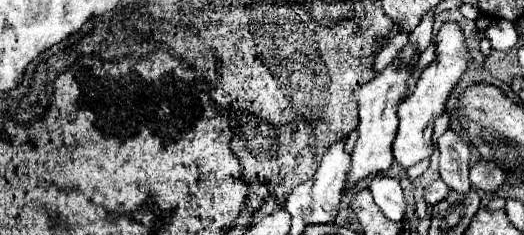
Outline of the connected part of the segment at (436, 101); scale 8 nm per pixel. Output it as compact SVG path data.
M456 21L442 23L442 27L436 33L434 49L436 49L434 51L434 55L436 55L434 61L422 71L414 93L408 99L404 99L404 103L398 109L400 125L398 125L398 133L396 133L396 141L392 145L392 151L394 151L394 161L400 163L404 169L408 169L414 163L418 163L418 161L432 155L434 145L432 145L430 137L432 137L432 131L434 131L434 121L442 115L444 103L446 103L452 87L456 85L460 75L472 63L472 53L470 53L468 45L466 45L464 31Z

